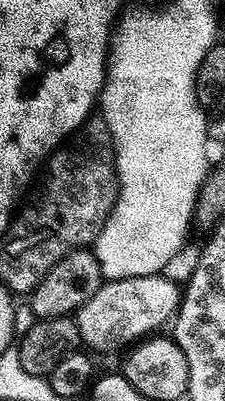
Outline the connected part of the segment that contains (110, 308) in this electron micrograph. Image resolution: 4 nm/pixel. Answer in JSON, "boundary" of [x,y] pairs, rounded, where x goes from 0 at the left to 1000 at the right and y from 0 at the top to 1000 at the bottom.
{"boundary":[[[720,686],[462,698],[413,746],[382,751],[342,776],[351,848],[427,883],[493,880],[507,870],[560,873],[578,850],[613,853],[711,823],[698,818],[742,798],[747,808],[791,783],[800,758],[800,713]]]}

